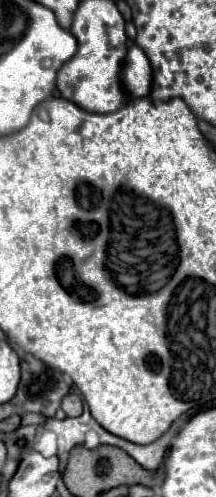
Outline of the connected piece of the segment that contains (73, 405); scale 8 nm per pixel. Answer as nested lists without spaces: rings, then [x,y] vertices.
[[[69,393],[61,401],[61,409],[65,411],[67,417],[77,417],[83,411],[83,403],[81,403],[81,399],[75,393]]]

